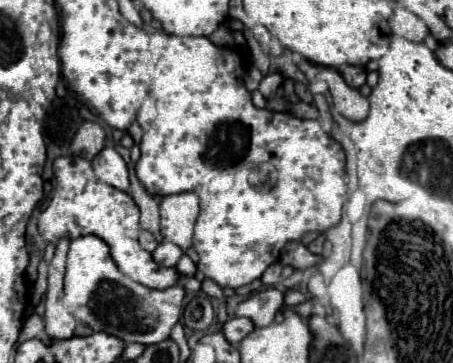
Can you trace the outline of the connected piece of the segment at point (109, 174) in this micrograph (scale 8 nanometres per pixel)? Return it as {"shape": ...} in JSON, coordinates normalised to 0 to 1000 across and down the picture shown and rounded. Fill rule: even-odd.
{"shape":[[[234,402],[225,408],[208,441],[203,441],[203,463],[216,485],[216,496],[260,518],[260,523],[283,523],[287,501],[283,501],[283,463],[278,446],[269,441],[269,430],[247,408]]]}

